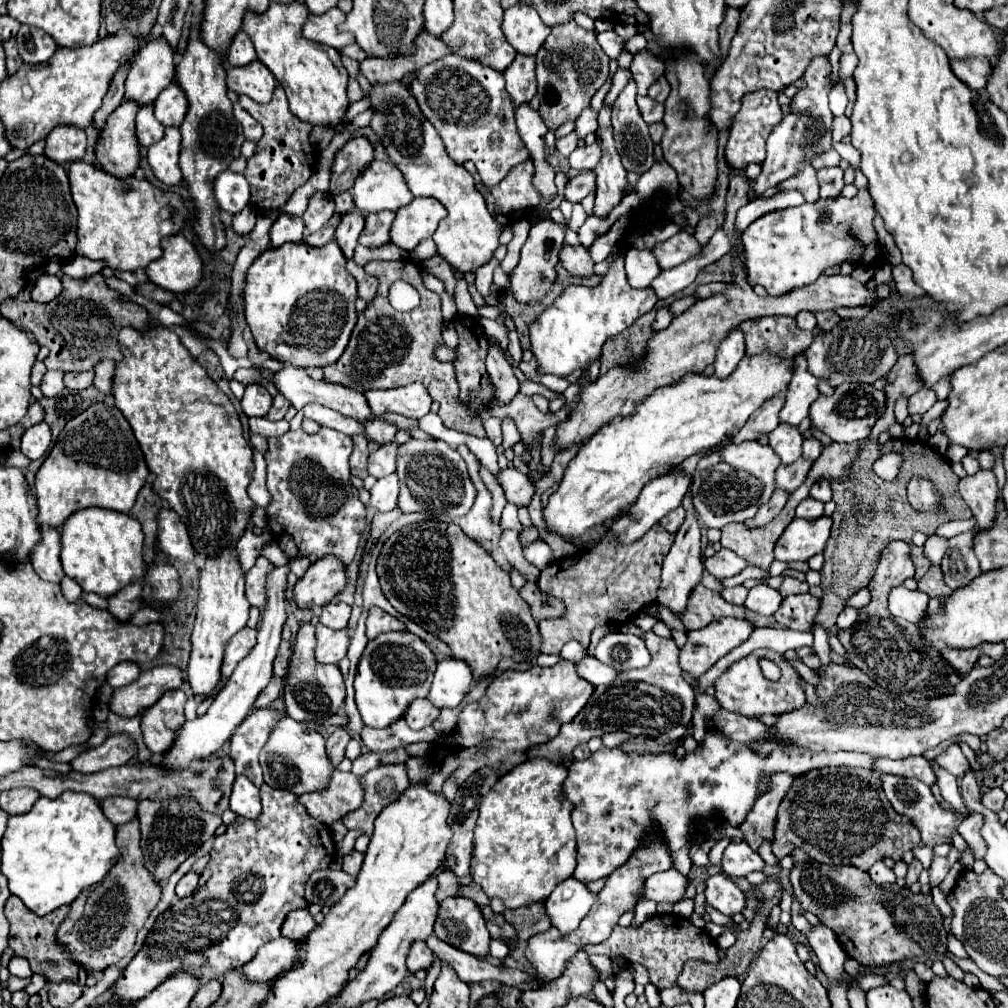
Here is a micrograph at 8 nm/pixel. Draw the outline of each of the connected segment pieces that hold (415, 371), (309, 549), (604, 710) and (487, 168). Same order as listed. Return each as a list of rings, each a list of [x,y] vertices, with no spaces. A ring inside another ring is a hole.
[[[373,260],[365,264],[365,270],[379,278],[379,290],[375,300],[359,312],[359,320],[347,344],[347,350],[339,358],[339,362],[325,366],[325,380],[343,384],[355,390],[371,390],[371,388],[399,388],[413,382],[421,382],[433,400],[441,404],[441,420],[447,428],[461,430],[473,436],[485,436],[486,432],[479,420],[479,416],[471,414],[459,402],[459,386],[455,380],[453,364],[441,364],[433,358],[435,342],[441,342],[441,300],[435,292],[423,286],[423,268],[413,260],[399,260],[399,262],[383,262]],[[405,280],[417,288],[421,294],[421,306],[413,312],[397,312],[389,304],[389,288],[393,282]]]
[[[321,426],[317,434],[289,430],[267,442],[267,490],[273,496],[267,506],[267,518],[275,540],[279,534],[279,546],[283,552],[291,558],[309,554],[323,558],[335,554],[345,564],[351,564],[367,524],[365,504],[359,500],[359,492],[349,480],[349,456],[353,450],[351,436]]]
[[[647,632],[643,640],[653,654],[651,664],[641,670],[621,672],[619,680],[625,680],[623,684],[597,686],[587,706],[571,722],[561,726],[561,732],[553,738],[553,742],[545,742],[543,746],[531,746],[531,750],[527,750],[527,760],[547,758],[555,764],[565,764],[563,754],[571,754],[575,746],[589,742],[593,736],[625,730],[633,736],[653,738],[675,726],[687,726],[691,722],[695,696],[691,684],[683,678],[683,670],[679,666],[679,648],[675,640],[659,638],[653,632]]]
[[[449,54],[419,68],[411,90],[423,116],[439,132],[451,160],[457,164],[467,160],[477,164],[485,186],[497,186],[513,166],[529,158],[529,152],[525,150],[515,128],[511,98],[505,92],[501,72],[459,54]]]

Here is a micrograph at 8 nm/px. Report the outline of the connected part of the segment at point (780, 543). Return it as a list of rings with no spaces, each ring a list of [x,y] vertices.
[[[819,516],[815,520],[795,518],[775,544],[775,560],[797,562],[809,560],[823,552],[831,532],[831,518]]]

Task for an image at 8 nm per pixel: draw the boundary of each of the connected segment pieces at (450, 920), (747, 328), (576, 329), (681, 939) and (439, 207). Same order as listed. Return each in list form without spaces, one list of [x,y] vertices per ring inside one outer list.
[[[447,898],[441,902],[435,922],[435,934],[439,940],[469,952],[477,958],[489,954],[491,936],[481,908],[471,898]]]
[[[767,316],[741,322],[745,334],[745,354],[755,356],[769,352],[777,358],[795,358],[813,342],[813,332],[797,328],[791,316]]]
[[[623,242],[613,248],[615,264],[599,286],[565,288],[557,302],[531,324],[531,352],[537,360],[539,374],[555,374],[559,378],[567,378],[575,370],[583,370],[589,362],[599,360],[601,346],[607,338],[629,328],[639,316],[643,316],[657,304],[657,294],[651,286],[641,290],[629,286],[623,268],[623,250]]]
[[[653,916],[649,918],[647,922],[643,922],[639,928],[621,928],[621,926],[615,926],[611,936],[601,942],[601,944],[595,944],[595,946],[585,946],[585,952],[587,954],[605,954],[609,958],[615,958],[615,956],[623,956],[627,958],[629,964],[643,964],[649,974],[651,974],[651,984],[657,986],[657,990],[665,990],[665,988],[671,988],[677,984],[677,978],[683,970],[683,964],[685,960],[703,960],[703,962],[719,962],[719,954],[717,954],[717,944],[715,940],[701,928],[695,928],[689,920],[681,919],[675,922],[664,922],[661,916]]]
[[[413,198],[403,210],[397,210],[397,218],[391,226],[391,242],[403,250],[413,250],[421,240],[431,238],[439,222],[447,216],[445,206],[435,198]]]

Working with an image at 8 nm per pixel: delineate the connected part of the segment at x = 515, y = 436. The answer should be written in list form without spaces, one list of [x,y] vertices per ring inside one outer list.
[[[505,418],[503,420],[503,448],[513,448],[517,442],[521,442],[519,432],[517,432],[513,420]]]

